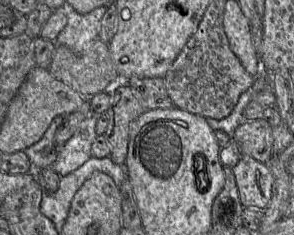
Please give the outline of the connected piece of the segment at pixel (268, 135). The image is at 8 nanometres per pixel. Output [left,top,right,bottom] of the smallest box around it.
[233,119,273,163]

